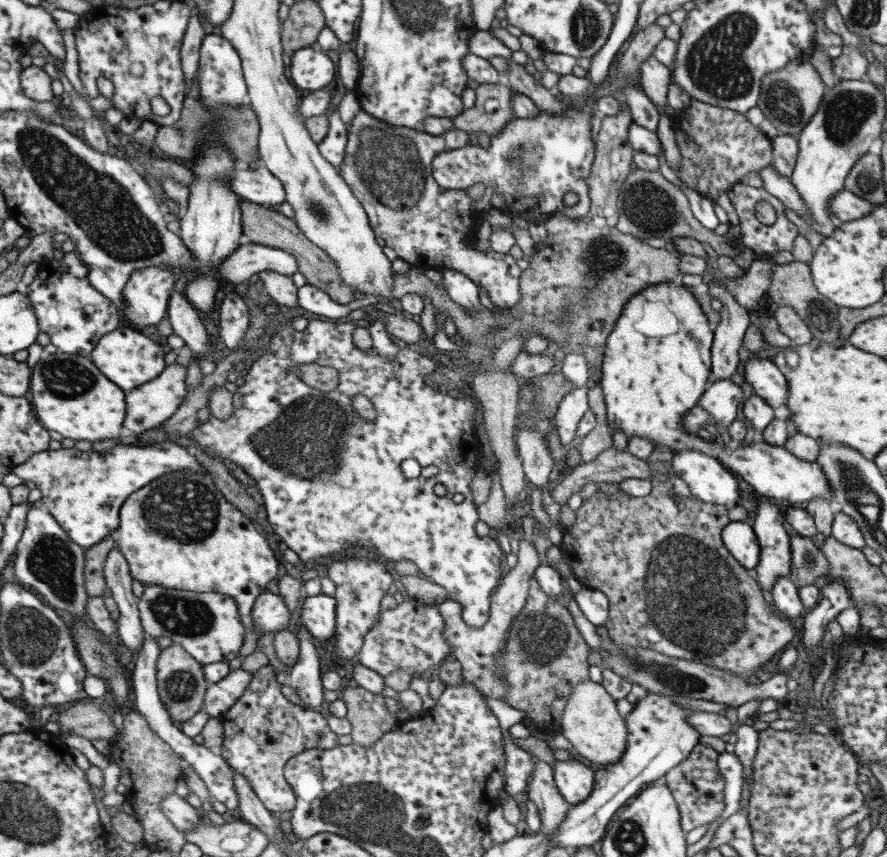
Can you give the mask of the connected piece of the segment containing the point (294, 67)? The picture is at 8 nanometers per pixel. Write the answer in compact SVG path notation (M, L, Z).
M305 47L290 56L289 78L301 90L319 90L333 83L334 63L329 54Z

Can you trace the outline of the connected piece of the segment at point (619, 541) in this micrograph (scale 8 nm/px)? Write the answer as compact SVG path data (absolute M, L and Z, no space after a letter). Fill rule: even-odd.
M671 475L665 480L659 480L652 484L652 489L642 497L626 495L618 490L611 494L603 494L596 490L591 496L583 500L582 505L577 509L575 521L562 532L562 539L558 544L560 555L569 563L571 574L577 579L582 587L597 590L606 597L608 601L608 616L602 627L607 638L615 642L617 648L645 648L655 650L669 658L699 662L705 666L713 666L727 670L727 672L739 675L743 680L753 680L753 674L757 668L769 661L773 654L778 653L788 646L789 640L793 638L794 631L789 622L785 622L776 611L771 613L765 606L765 598L762 598L762 591L757 582L751 577L751 573L743 568L724 547L721 540L722 528L730 521L727 517L727 507L720 504L706 503L690 494L685 482L676 475Z

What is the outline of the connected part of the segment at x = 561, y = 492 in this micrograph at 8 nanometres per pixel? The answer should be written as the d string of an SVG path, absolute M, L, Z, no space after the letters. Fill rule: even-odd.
M611 445L598 455L586 458L585 462L576 466L551 491L551 498L564 504L571 494L578 493L588 482L620 483L626 478L650 478L650 468L645 460L641 460L626 449L617 450Z

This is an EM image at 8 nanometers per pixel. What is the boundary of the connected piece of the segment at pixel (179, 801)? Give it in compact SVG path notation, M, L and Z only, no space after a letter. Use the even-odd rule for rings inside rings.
M174 792L160 800L160 811L183 834L193 827L196 828L196 824L199 823L200 810L191 807L183 797Z

